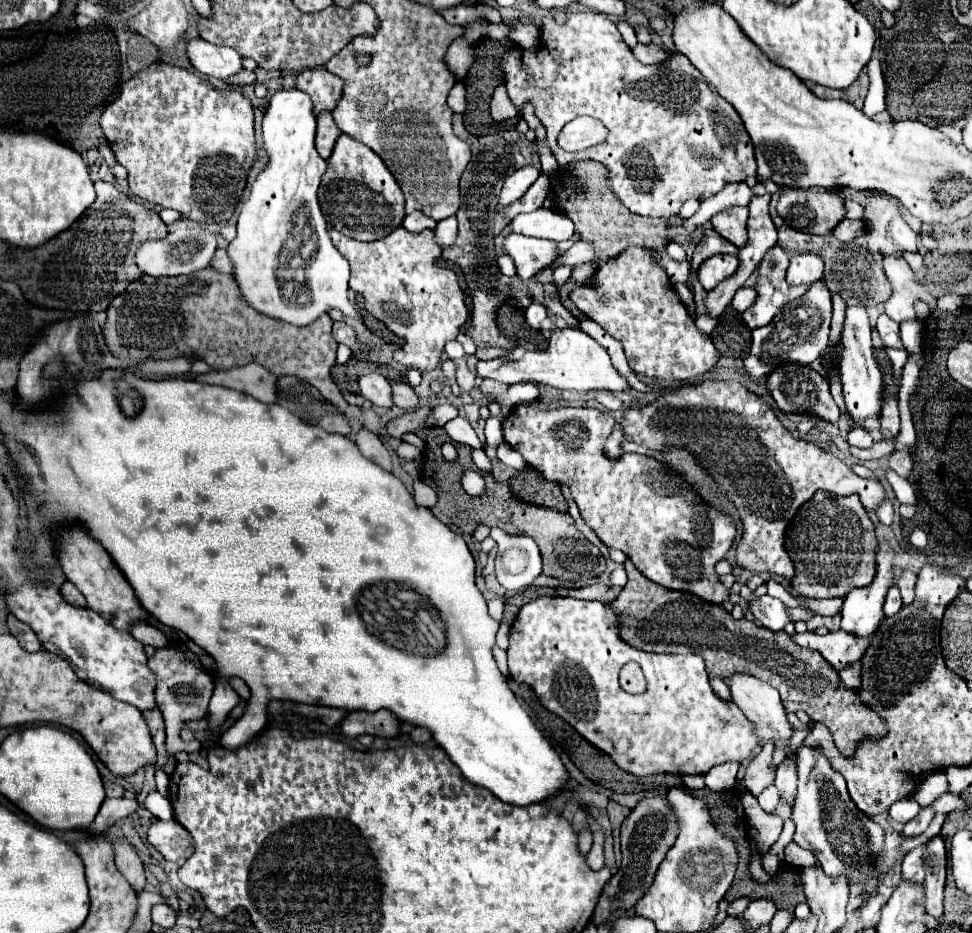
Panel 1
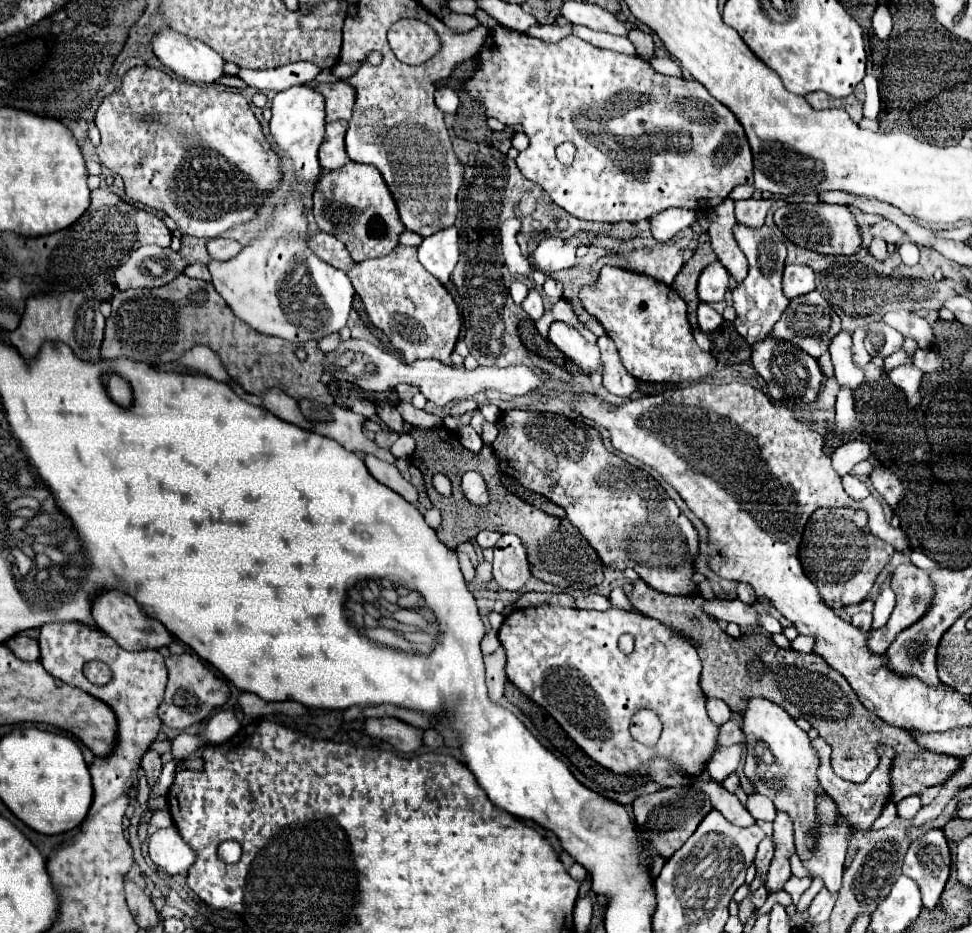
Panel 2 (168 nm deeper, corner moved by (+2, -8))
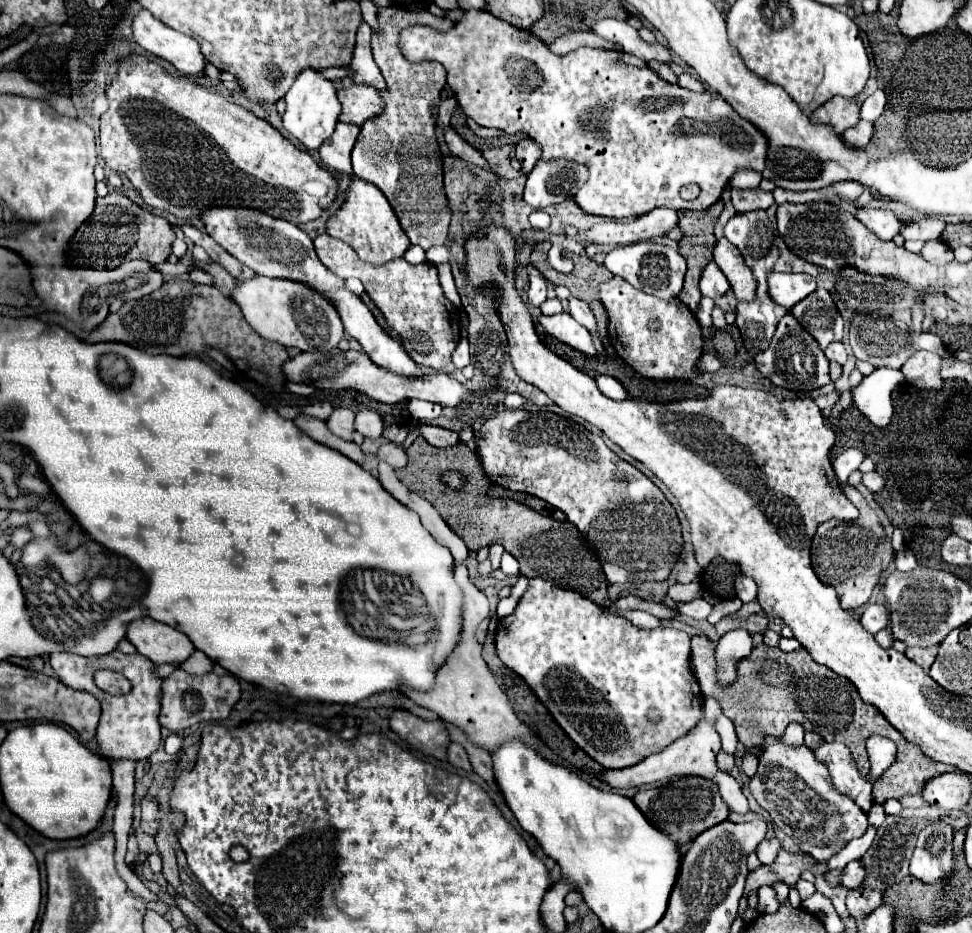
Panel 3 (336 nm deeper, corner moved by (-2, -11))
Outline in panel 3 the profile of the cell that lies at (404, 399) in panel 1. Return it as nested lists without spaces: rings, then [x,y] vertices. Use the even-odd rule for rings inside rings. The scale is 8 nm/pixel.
[[[425,424],[425,426],[417,426],[417,428],[421,430],[423,438],[425,438],[429,444],[437,446],[437,448],[455,446],[455,444],[459,442],[459,434],[455,434],[455,432],[451,432],[451,430],[445,430],[445,428],[439,428],[439,426],[429,426],[429,424]]]

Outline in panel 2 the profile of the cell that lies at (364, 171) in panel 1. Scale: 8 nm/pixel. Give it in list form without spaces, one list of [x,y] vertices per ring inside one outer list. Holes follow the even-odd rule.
[[[349,161],[341,169],[321,175],[313,193],[313,215],[317,227],[343,241],[353,261],[357,263],[391,253],[399,243],[399,235],[403,233],[403,223],[399,221],[399,213],[395,209],[395,199],[391,197],[391,191],[387,189],[379,169],[373,165],[359,165],[355,161]]]

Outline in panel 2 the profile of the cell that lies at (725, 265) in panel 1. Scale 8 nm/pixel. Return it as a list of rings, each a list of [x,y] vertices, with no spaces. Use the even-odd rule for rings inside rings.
[[[719,261],[711,263],[709,267],[703,269],[703,273],[699,277],[699,285],[697,285],[699,299],[705,303],[723,301],[725,291],[727,291],[727,283],[729,283],[727,269]]]

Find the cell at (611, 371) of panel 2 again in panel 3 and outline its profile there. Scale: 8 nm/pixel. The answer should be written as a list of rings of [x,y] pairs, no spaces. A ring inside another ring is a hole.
[[[599,376],[595,378],[597,380],[597,386],[603,394],[607,394],[609,398],[615,398],[615,400],[625,400],[627,398],[627,392],[625,388],[619,384],[619,380],[611,378],[611,376]]]

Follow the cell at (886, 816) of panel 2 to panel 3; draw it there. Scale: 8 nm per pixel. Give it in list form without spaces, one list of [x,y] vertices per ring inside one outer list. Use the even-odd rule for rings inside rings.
[[[869,828],[861,838],[853,840],[847,848],[843,848],[837,856],[833,856],[829,860],[829,870],[833,870],[833,868],[845,868],[847,862],[851,862],[855,858],[861,858],[867,852],[867,848],[871,846],[873,838],[875,838],[875,828]]]

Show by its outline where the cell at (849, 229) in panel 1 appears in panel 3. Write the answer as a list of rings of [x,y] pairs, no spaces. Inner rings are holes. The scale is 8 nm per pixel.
[[[923,218],[923,220],[917,220],[917,222],[911,222],[907,224],[901,234],[905,236],[905,240],[935,240],[943,230],[945,230],[947,222],[943,218]]]

